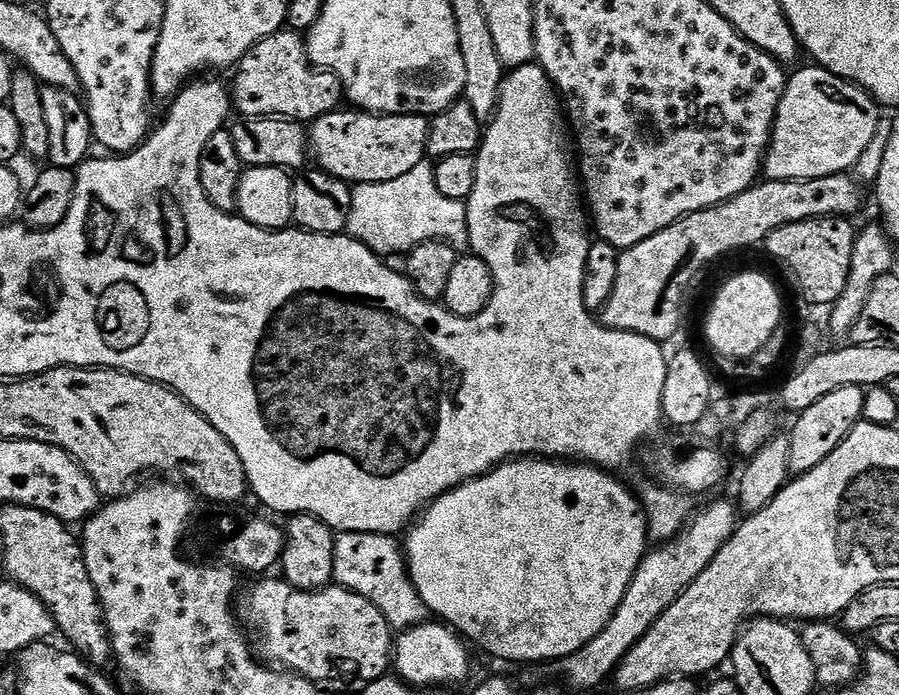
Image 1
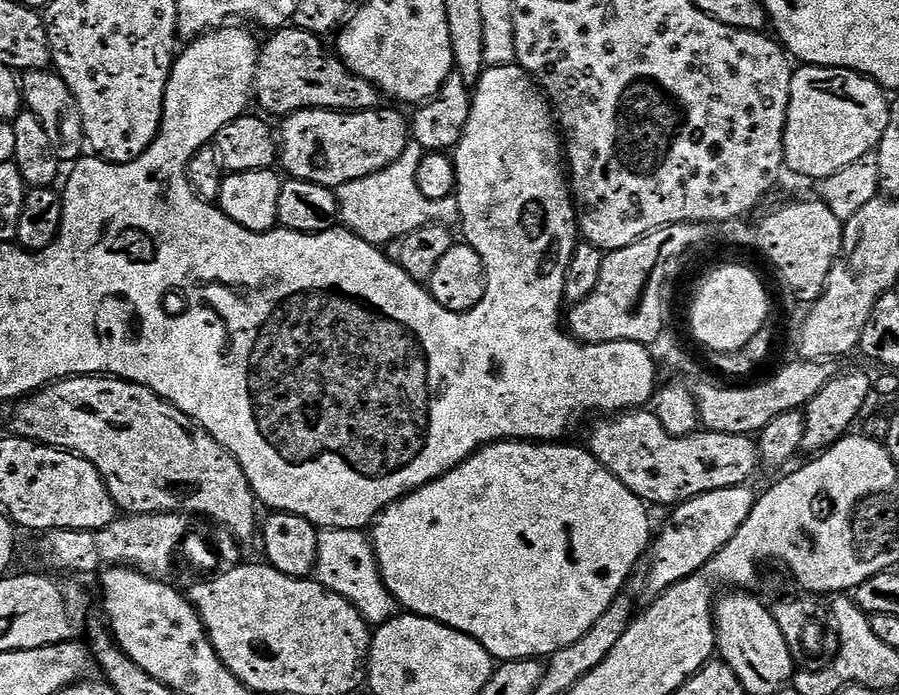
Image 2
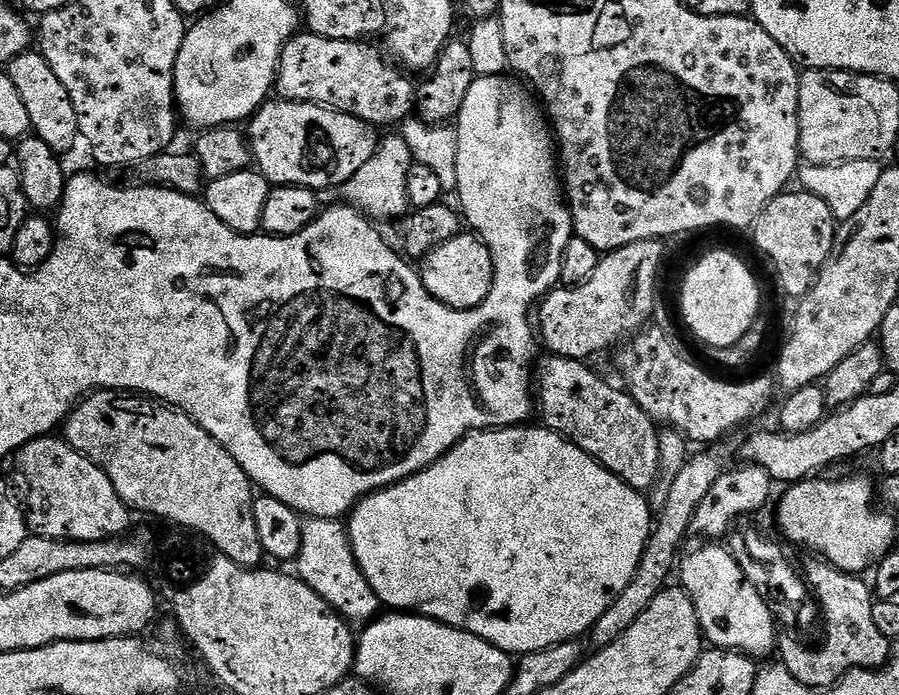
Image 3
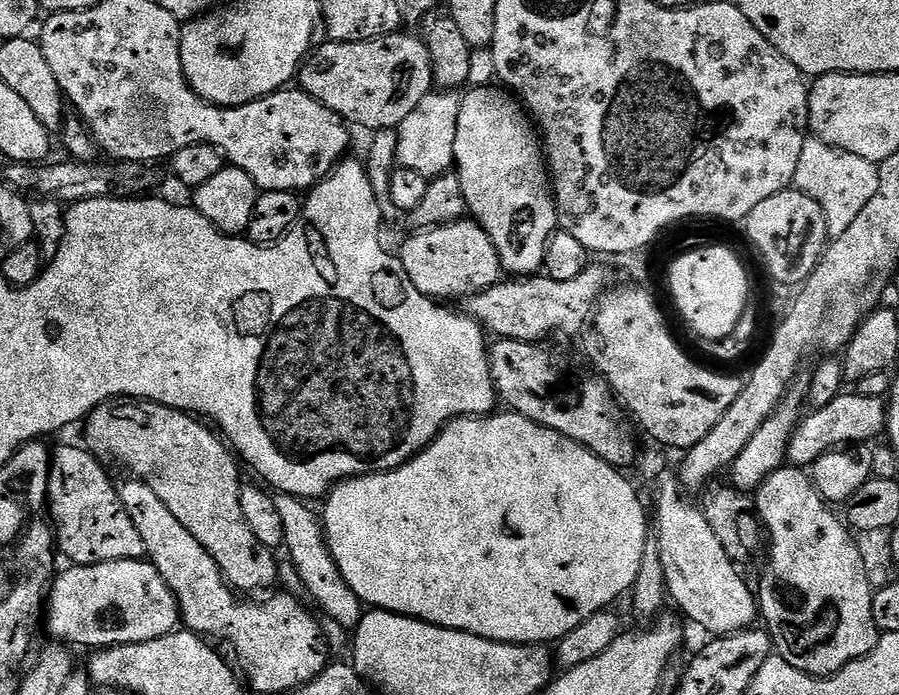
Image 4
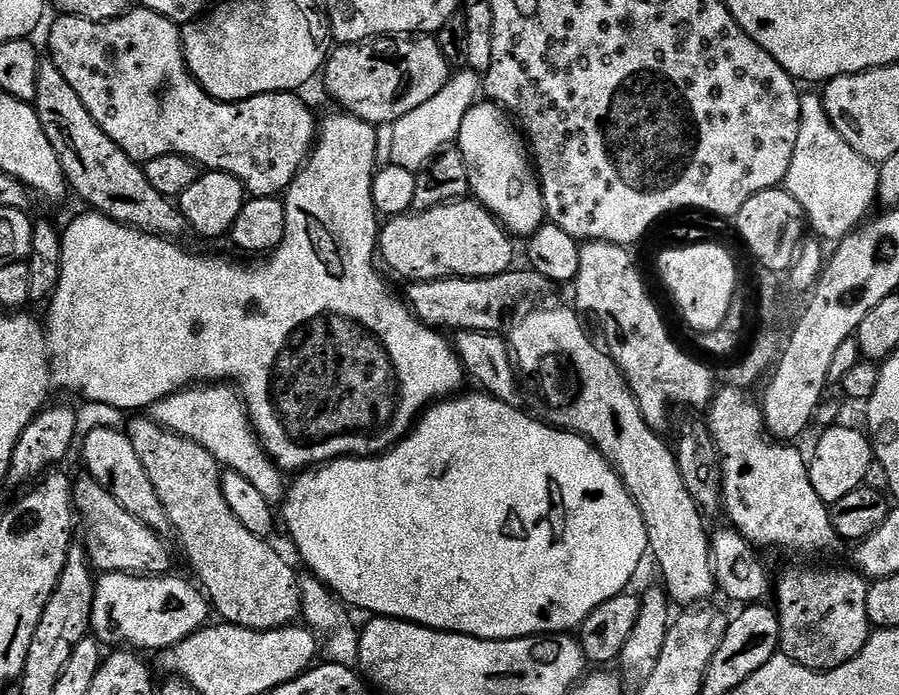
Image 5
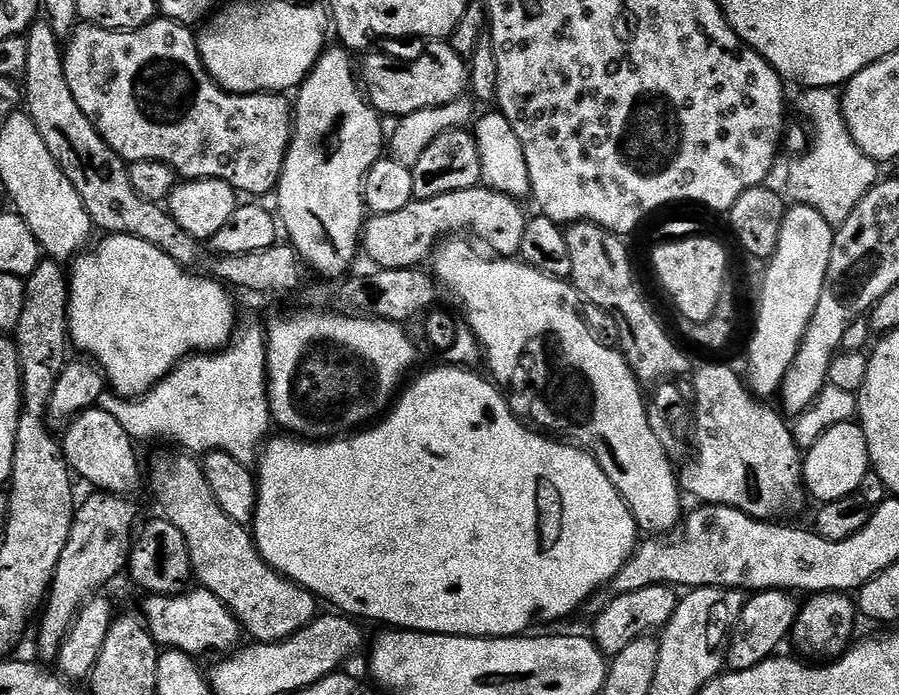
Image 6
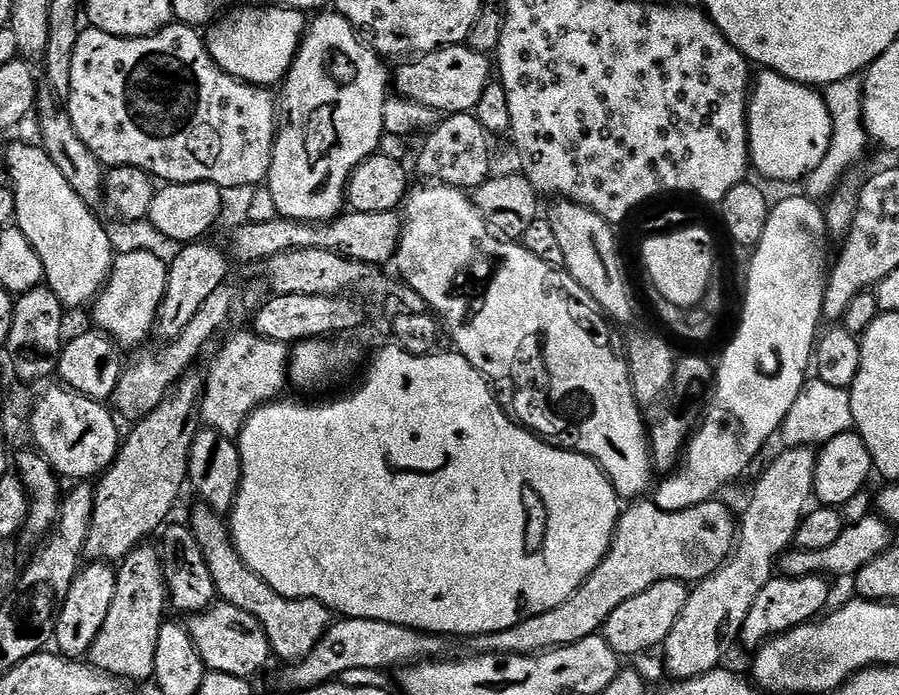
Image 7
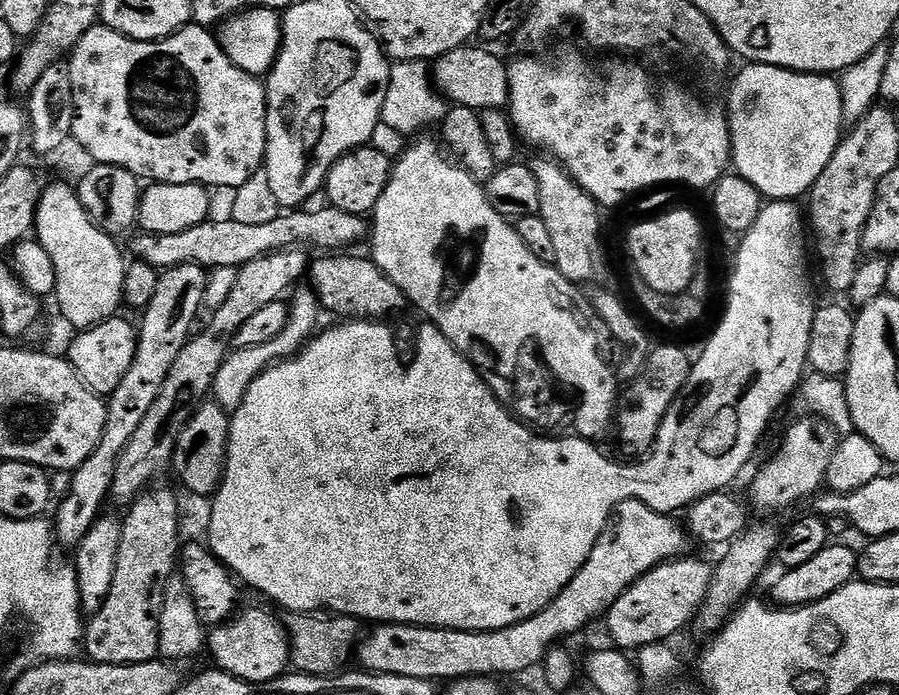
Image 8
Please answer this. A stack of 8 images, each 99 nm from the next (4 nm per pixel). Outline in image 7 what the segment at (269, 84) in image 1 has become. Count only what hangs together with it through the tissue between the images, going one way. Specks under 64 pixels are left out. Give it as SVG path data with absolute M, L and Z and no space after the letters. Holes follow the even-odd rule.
M452 44L409 60L412 61L394 72L395 91L407 100L433 108L437 114L453 116L459 112L472 112L478 106L483 91L494 80L493 61L464 44Z

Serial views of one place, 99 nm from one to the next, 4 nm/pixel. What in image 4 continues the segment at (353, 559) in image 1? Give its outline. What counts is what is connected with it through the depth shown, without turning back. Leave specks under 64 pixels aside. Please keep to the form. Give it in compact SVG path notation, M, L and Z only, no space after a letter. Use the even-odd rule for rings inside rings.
M283 494L276 496L278 514L282 517L284 530L283 547L288 548L288 556L292 559L292 564L288 560L281 559L278 564L278 580L285 584L287 591L292 594L300 594L305 588L312 595L311 603L315 605L321 613L325 612L332 620L324 620L322 627L324 637L328 641L329 649L347 649L350 644L349 633L344 633L344 628L355 630L363 618L366 605L350 590L346 584L346 578L342 578L342 570L334 562L334 558L328 549L328 542L324 535L323 523L311 512L309 505L301 500L299 496L286 496Z

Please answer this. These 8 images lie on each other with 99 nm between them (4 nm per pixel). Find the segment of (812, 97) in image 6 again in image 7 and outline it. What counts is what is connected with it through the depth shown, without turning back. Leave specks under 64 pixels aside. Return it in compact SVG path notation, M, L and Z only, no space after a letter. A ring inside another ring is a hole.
M851 76L838 82L825 85L822 95L830 111L832 134L831 144L826 157L805 179L805 193L815 200L826 198L845 179L844 174L852 169L862 158L864 150L869 147L868 133L864 129L864 84L863 79Z

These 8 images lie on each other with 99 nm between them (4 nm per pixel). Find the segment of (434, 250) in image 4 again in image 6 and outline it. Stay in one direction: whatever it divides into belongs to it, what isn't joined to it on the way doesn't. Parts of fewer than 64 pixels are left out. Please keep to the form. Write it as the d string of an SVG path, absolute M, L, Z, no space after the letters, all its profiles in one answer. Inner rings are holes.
M477 186L470 190L454 190L454 194L442 194L438 198L418 200L413 198L402 210L394 214L373 215L364 225L362 233L362 252L373 260L377 269L381 268L420 268L426 257L445 238L453 234L468 234L472 231L480 240L485 240L500 258L512 258L519 253L522 246L522 234L526 231L529 217L520 209L521 201L514 196L507 196L487 186Z

